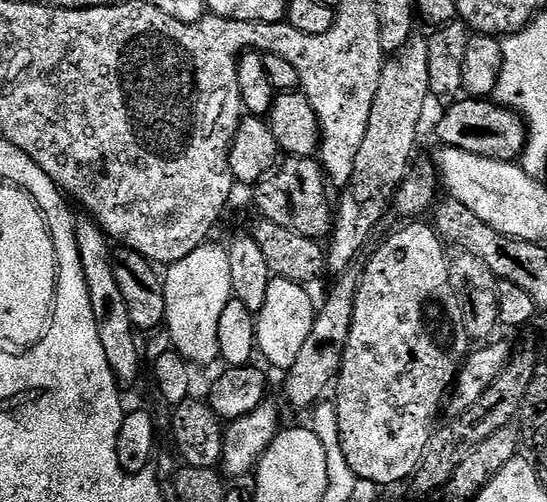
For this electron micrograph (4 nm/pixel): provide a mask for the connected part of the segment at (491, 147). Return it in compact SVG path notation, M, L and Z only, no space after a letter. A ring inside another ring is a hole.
M460 98L449 103L444 117L436 124L436 136L441 145L466 150L482 158L519 161L528 142L528 127L524 119L511 108L497 104L488 98Z

